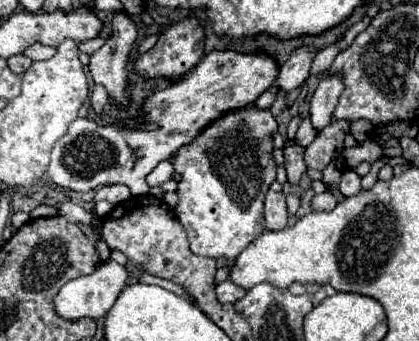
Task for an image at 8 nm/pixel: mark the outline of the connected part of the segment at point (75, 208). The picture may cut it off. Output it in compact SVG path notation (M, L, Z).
M62 201L62 203L58 203L58 215L62 215L62 217L66 217L68 221L72 221L72 223L84 223L84 225L90 225L90 221L92 221L92 213L86 213L80 205L76 205L76 203L72 203L72 201Z

